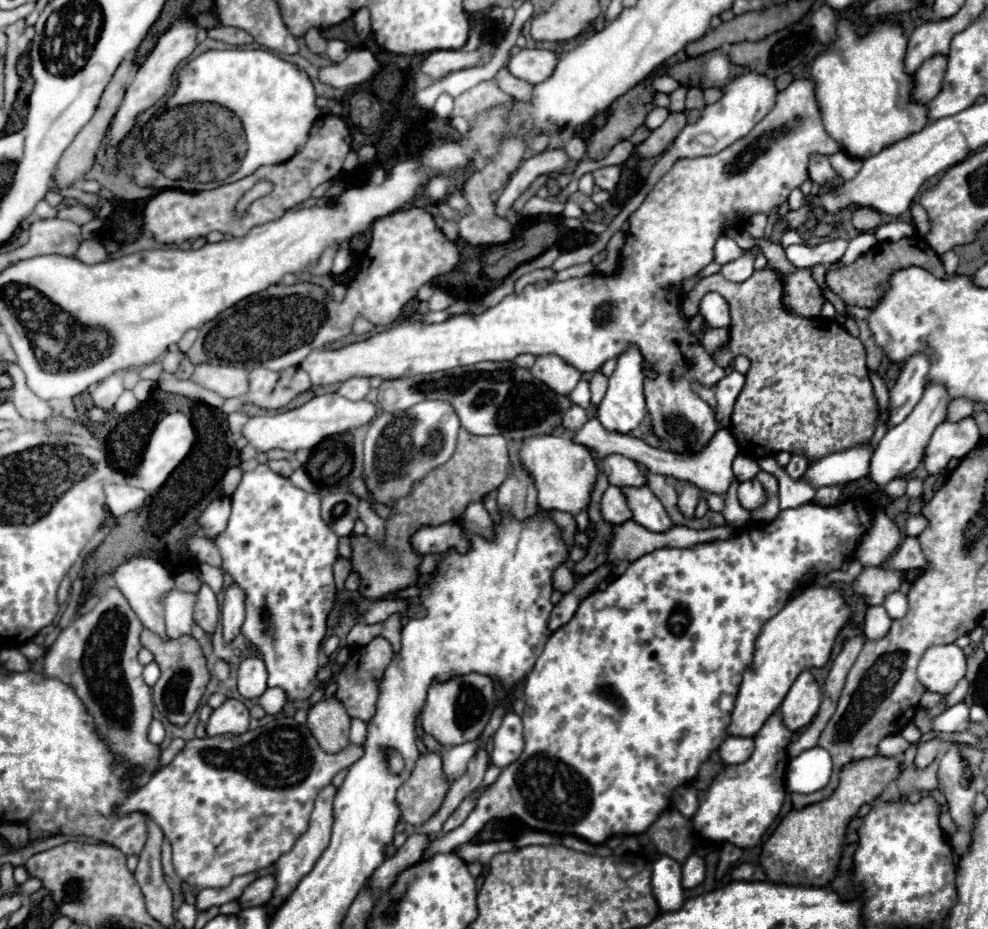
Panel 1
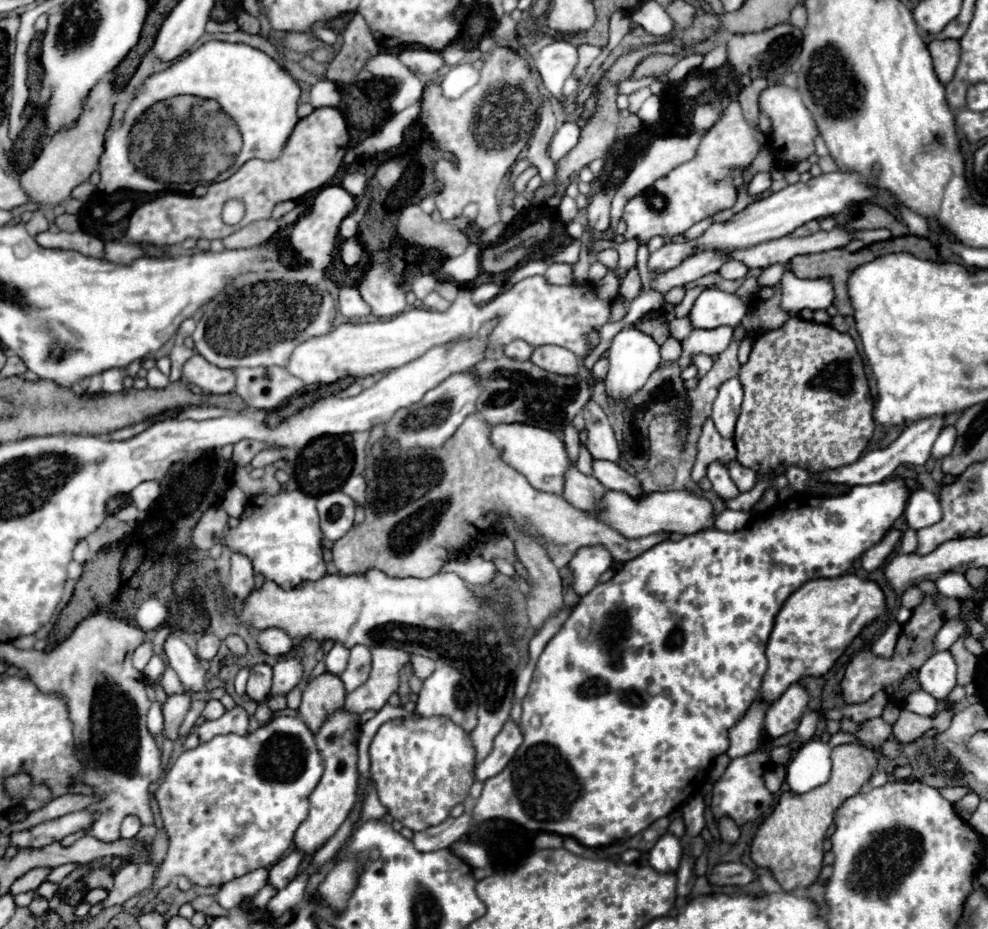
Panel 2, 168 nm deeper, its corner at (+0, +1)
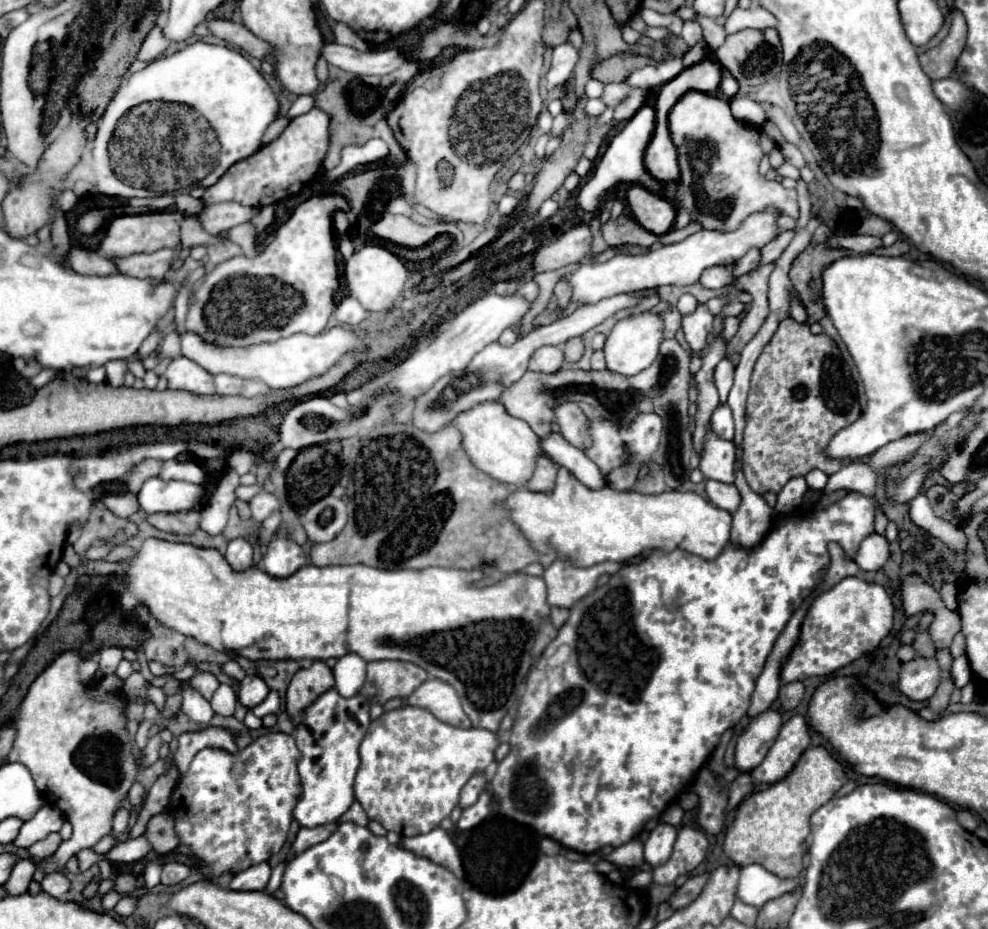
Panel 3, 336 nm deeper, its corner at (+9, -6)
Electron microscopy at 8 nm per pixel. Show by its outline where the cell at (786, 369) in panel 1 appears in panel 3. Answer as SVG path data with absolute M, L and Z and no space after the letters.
M791 317L783 319L771 341L763 347L751 377L751 395L747 399L747 427L743 437L743 473L749 487L759 495L765 495L767 491L777 495L789 479L799 475L803 477L815 467L827 475L833 475L841 469L841 461L827 459L823 455L823 447L827 447L831 435L855 423L859 415L861 407L857 401L855 383L849 373L843 373L841 353L833 339L825 333L813 335L807 323L797 323Z

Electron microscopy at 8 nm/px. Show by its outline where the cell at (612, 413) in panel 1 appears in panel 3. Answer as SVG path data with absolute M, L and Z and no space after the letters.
M643 311L617 321L603 347L607 357L607 369L621 375L637 375L655 361L655 357L659 355L661 341L663 341L663 319L659 313Z

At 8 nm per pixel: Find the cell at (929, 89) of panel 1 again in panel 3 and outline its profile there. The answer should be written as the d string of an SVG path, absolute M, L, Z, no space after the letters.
M955 9L949 35L941 41L941 45L937 45L937 47L925 51L923 55L919 55L919 63L921 63L923 71L931 79L949 77L957 57L961 55L961 51L965 47L965 39L967 39L967 23L965 23L963 13Z

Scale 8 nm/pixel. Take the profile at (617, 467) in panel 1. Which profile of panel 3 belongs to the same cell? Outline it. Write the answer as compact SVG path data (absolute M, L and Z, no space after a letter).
M561 403L555 407L555 423L561 427L561 435L575 447L585 449L591 443L587 435L587 415L577 403Z

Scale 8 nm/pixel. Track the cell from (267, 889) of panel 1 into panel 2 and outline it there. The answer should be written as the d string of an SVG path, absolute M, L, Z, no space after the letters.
M292 850L288 856L284 856L280 862L276 862L268 870L268 884L274 886L274 890L282 890L298 874L302 860L304 860L304 856L296 850Z

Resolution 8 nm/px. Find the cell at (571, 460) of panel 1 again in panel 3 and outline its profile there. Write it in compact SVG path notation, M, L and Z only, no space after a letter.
M483 401L461 411L451 425L459 429L461 445L479 471L507 485L527 485L527 479L531 479L531 471L535 469L535 455L541 455L539 437L531 431L529 423L511 417L499 401Z

